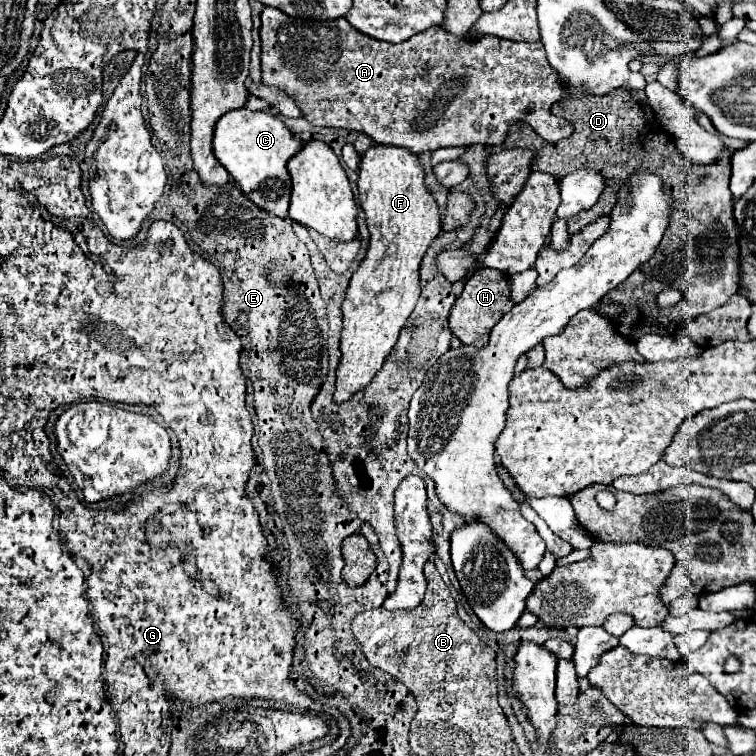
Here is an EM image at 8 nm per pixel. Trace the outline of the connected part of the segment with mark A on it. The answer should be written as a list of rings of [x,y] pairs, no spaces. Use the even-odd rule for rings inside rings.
[[[263,7],[259,35],[261,35],[261,83],[273,85],[273,87],[281,89],[283,93],[287,93],[289,97],[293,97],[293,101],[301,109],[303,117],[311,125],[343,127],[343,129],[349,129],[349,131],[359,131],[359,133],[369,135],[375,143],[405,147],[415,155],[425,153],[425,151],[435,151],[439,147],[467,147],[467,145],[475,145],[475,143],[501,145],[507,139],[509,129],[517,121],[527,121],[533,127],[533,131],[549,143],[561,141],[561,139],[569,137],[569,133],[573,133],[573,125],[569,125],[569,121],[551,113],[551,105],[555,101],[563,99],[567,95],[565,89],[569,89],[569,87],[565,87],[565,81],[561,81],[561,77],[557,77],[557,71],[549,65],[541,41],[537,41],[537,43],[517,43],[517,41],[507,41],[507,39],[499,39],[499,37],[493,37],[493,35],[481,35],[477,39],[465,41],[463,37],[449,35],[447,29],[437,25],[437,27],[431,27],[427,31],[417,33],[415,37],[411,37],[403,43],[387,43],[387,41],[373,41],[373,37],[365,37],[365,33],[363,35],[357,33],[357,29],[353,29],[347,23],[345,17],[339,17],[339,19],[333,19],[333,21],[301,21],[301,19],[293,19],[293,17],[285,15],[281,9],[275,9],[275,7]]]

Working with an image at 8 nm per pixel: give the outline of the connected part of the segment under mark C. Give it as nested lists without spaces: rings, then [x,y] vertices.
[[[245,107],[235,109],[225,113],[225,117],[221,117],[215,125],[213,153],[217,161],[239,183],[247,199],[277,217],[287,217],[291,195],[291,177],[287,173],[287,161],[301,147],[303,141],[297,139],[279,117],[265,111],[249,111]]]

